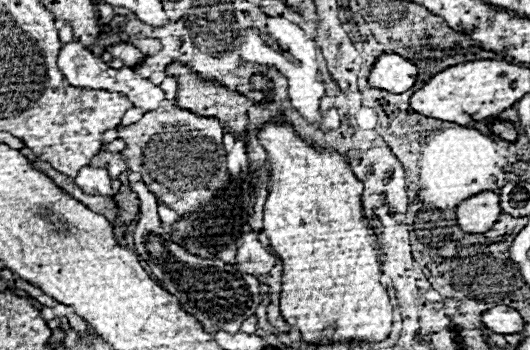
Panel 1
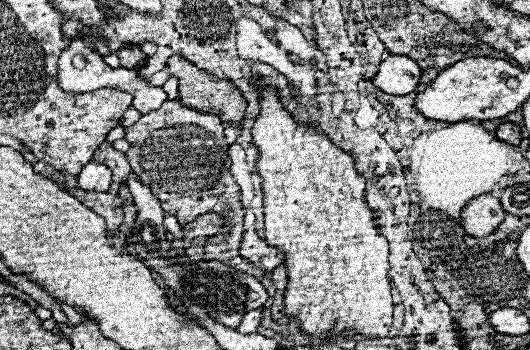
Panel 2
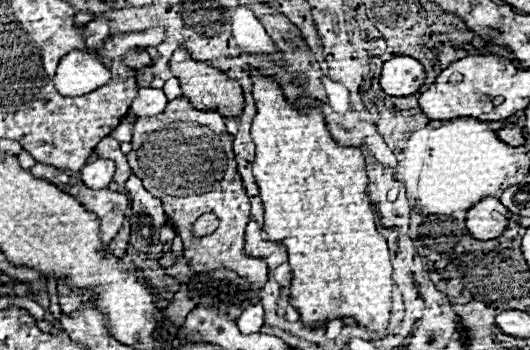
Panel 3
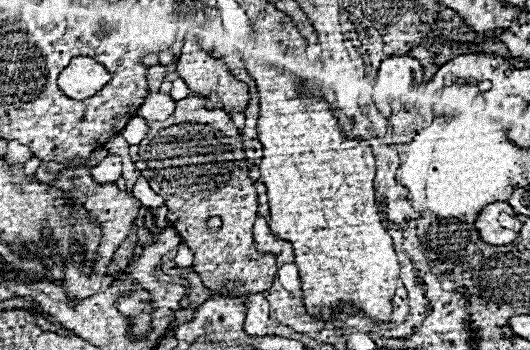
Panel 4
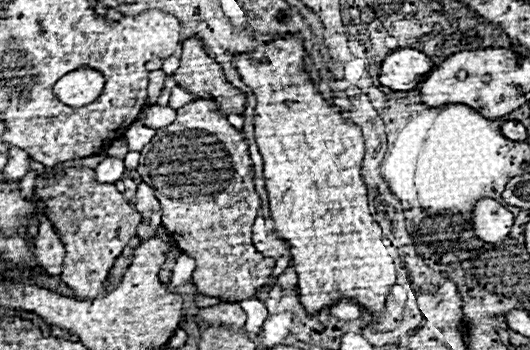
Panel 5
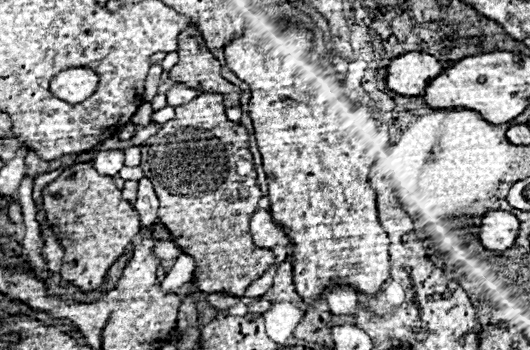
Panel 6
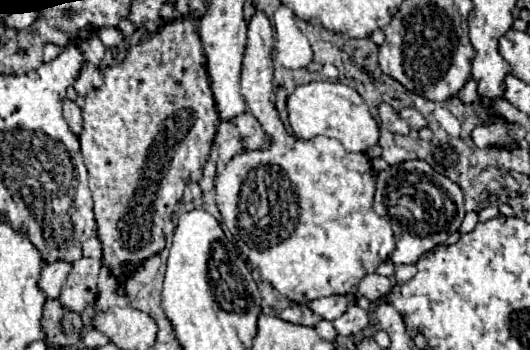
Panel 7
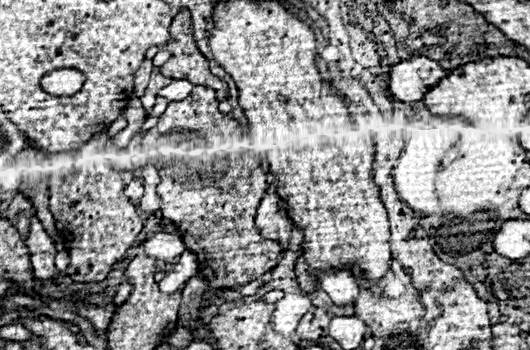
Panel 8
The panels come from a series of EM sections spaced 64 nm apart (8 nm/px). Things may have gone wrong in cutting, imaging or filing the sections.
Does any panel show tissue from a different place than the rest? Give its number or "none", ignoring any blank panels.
7

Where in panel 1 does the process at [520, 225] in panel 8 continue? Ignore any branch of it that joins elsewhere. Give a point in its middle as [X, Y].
[478, 215]

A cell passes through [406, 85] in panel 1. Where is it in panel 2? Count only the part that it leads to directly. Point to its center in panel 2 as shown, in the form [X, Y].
[399, 75]

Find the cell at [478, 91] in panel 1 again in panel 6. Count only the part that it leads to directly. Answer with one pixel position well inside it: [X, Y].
[501, 85]

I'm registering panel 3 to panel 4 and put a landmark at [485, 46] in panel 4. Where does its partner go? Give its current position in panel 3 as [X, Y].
[491, 47]

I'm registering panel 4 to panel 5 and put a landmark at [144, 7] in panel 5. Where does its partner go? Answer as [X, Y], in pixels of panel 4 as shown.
[132, 1]

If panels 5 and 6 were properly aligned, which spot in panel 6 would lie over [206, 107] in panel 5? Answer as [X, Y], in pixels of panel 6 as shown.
[204, 104]

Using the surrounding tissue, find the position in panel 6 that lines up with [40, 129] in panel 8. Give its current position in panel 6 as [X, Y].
[49, 133]

